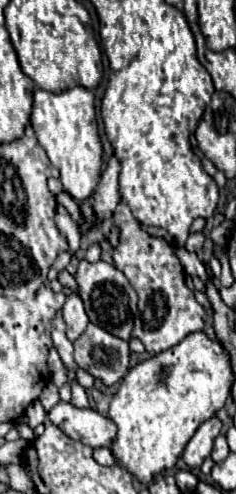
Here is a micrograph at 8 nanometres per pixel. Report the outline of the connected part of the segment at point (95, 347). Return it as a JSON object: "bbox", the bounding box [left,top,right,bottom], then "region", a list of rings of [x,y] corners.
{"bbox":[73,323,129,385],"region":[[[93,323],[73,345],[77,365],[105,385],[115,385],[129,369],[129,343]]]}

